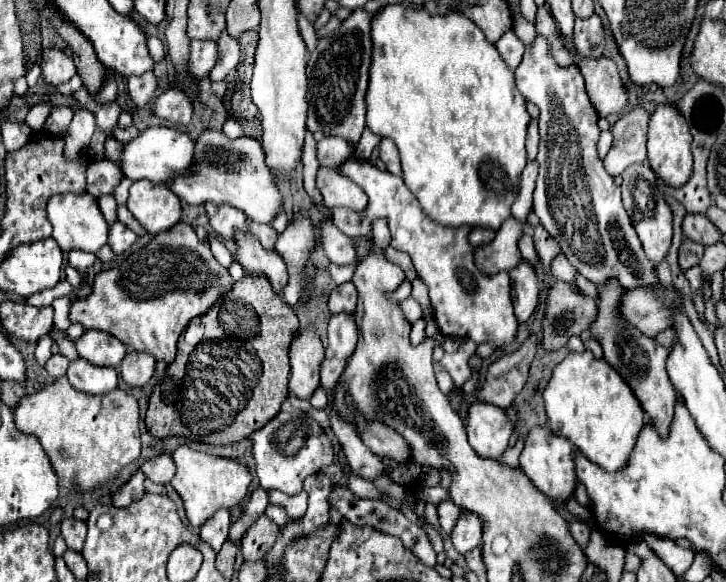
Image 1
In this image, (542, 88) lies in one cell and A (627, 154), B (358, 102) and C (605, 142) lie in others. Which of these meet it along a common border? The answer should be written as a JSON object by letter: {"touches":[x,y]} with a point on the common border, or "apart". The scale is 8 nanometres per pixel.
{"A":{"touches":[605,169]},"B":"apart","C":{"touches":[596,147]}}

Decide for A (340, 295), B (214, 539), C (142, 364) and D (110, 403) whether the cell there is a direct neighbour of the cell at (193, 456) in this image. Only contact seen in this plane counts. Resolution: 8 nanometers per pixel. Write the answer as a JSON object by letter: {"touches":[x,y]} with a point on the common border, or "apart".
{"A":"apart","B":{"touches":[213,515]},"C":"apart","D":"apart"}

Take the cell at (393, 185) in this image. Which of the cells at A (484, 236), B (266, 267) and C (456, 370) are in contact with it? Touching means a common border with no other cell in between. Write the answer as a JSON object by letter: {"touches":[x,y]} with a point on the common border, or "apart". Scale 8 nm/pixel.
{"A":{"touches":[468,240]},"B":"apart","C":{"touches":[469,339]}}

